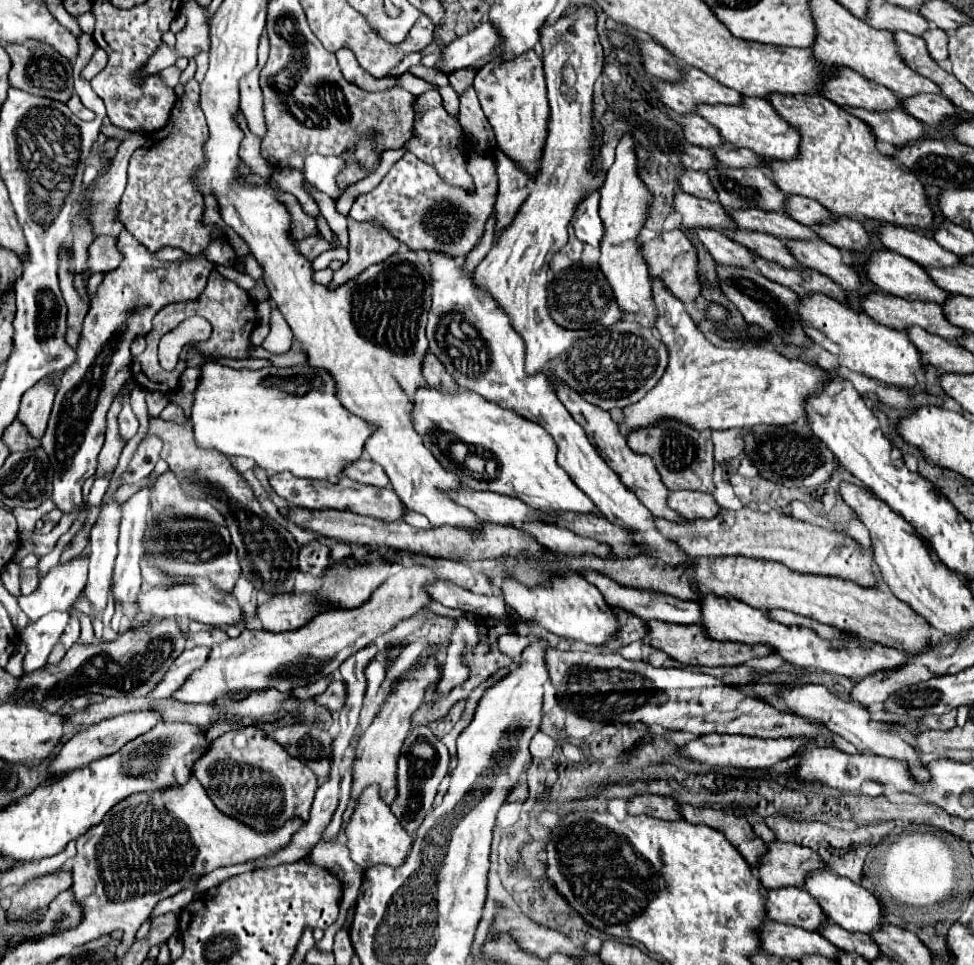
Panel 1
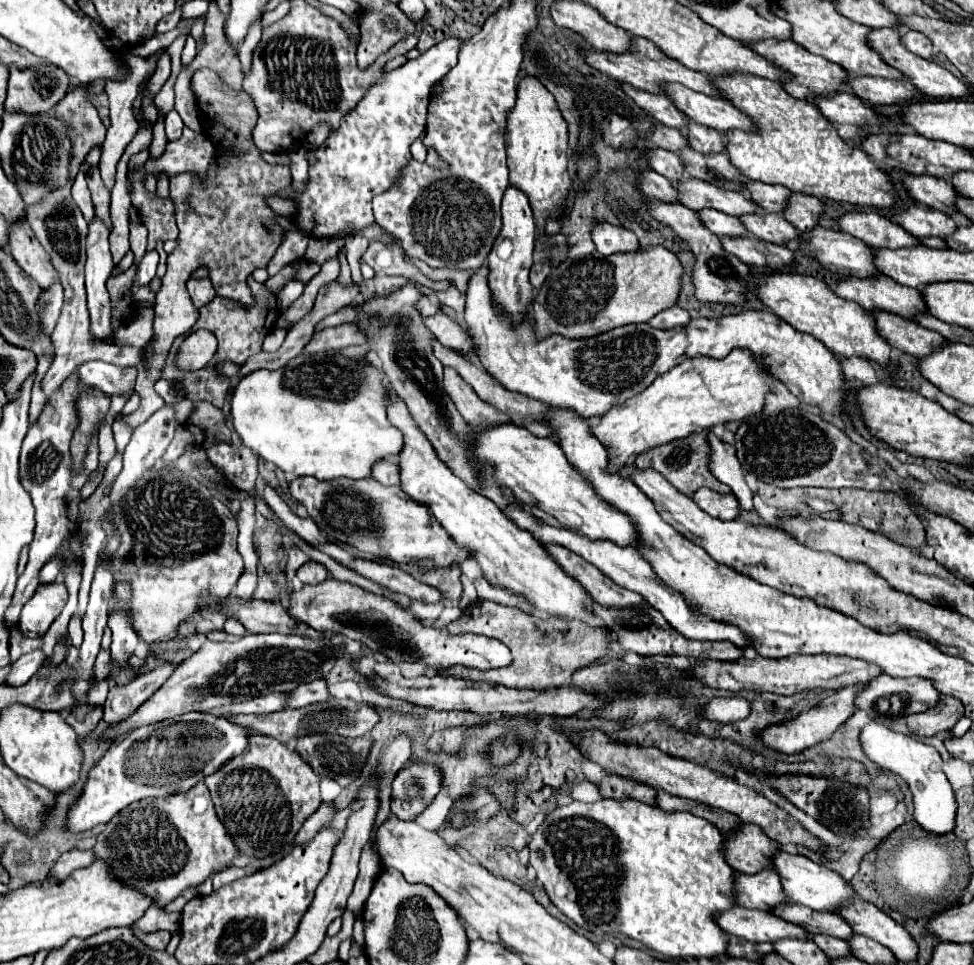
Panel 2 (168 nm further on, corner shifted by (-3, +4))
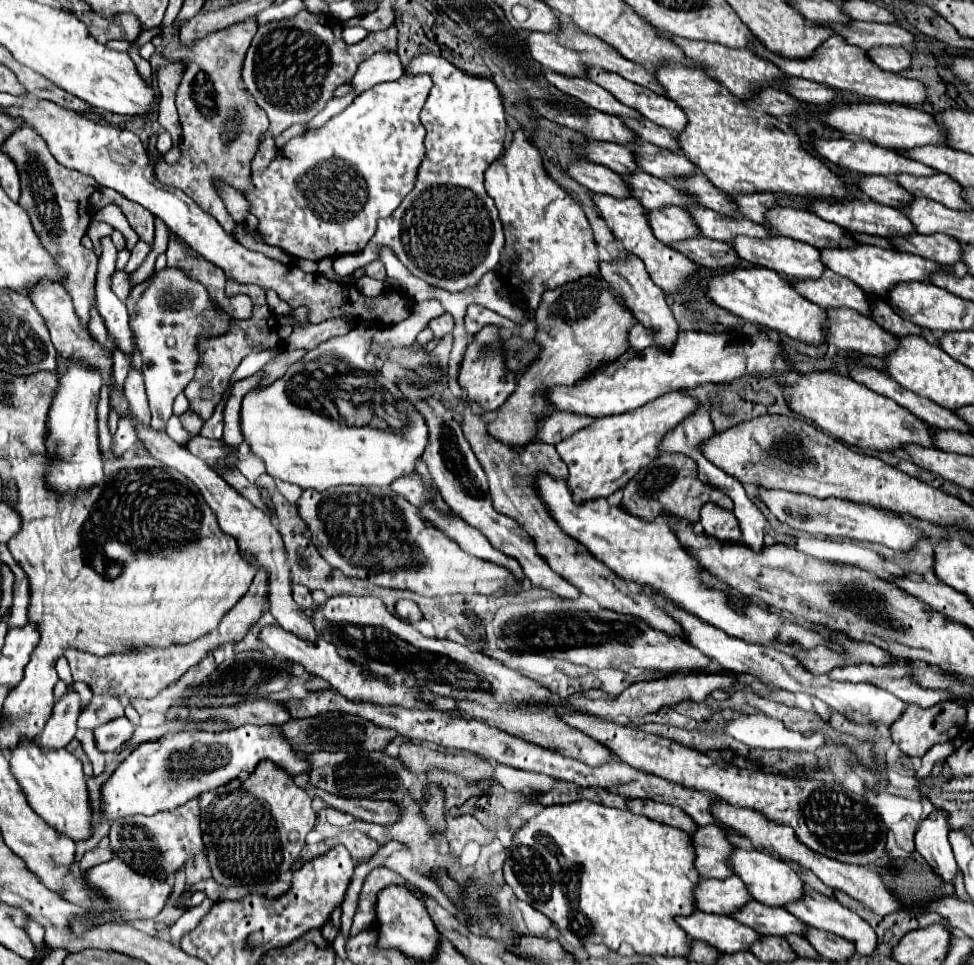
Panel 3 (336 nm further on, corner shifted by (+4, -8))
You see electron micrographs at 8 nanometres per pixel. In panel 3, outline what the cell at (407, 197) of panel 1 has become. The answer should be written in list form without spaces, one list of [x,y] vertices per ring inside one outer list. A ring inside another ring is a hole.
[[[419,54],[417,58],[413,58],[407,72],[411,74],[427,72],[433,78],[433,88],[421,114],[421,124],[427,130],[425,158],[421,160],[415,188],[405,196],[401,206],[391,216],[377,220],[377,232],[371,238],[369,246],[361,252],[365,256],[359,254],[353,266],[361,268],[369,264],[371,260],[375,260],[375,246],[387,244],[389,248],[395,250],[397,258],[413,276],[425,280],[431,286],[439,286],[449,292],[461,292],[477,286],[477,282],[483,278],[485,272],[495,270],[503,250],[503,226],[499,220],[499,212],[483,186],[485,170],[503,152],[505,146],[507,124],[503,98],[489,78],[469,74],[441,56]]]

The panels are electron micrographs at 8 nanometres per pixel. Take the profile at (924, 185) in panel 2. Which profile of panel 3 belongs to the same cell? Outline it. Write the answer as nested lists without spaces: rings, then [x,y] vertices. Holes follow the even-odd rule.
[[[865,176],[865,178],[861,178],[859,186],[871,200],[891,206],[891,208],[905,210],[905,206],[909,206],[909,202],[913,202],[913,194],[909,194],[903,186],[897,186],[893,178]]]

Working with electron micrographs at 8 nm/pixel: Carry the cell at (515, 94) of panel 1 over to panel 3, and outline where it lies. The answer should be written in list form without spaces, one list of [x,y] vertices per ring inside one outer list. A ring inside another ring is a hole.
[[[517,128],[513,132],[511,144],[505,148],[505,154],[501,154],[501,158],[497,158],[497,162],[493,162],[493,166],[489,166],[489,170],[485,172],[485,190],[495,200],[499,218],[505,228],[505,254],[501,256],[501,274],[509,284],[513,278],[513,282],[519,282],[523,286],[525,290],[523,302],[529,310],[537,308],[541,294],[545,290],[571,282],[571,280],[579,280],[581,276],[597,274],[599,256],[597,256],[597,248],[593,242],[593,232],[589,228],[589,222],[581,206],[547,174],[543,166],[543,156],[539,148],[529,140],[525,128]],[[515,252],[519,256],[519,262],[513,268],[509,268],[507,262],[513,258]]]

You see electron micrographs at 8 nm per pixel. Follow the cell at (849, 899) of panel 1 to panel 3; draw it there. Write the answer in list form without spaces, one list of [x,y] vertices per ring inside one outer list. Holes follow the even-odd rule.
[[[737,848],[731,858],[729,858],[729,864],[733,866],[735,874],[741,876],[741,880],[745,882],[749,894],[765,904],[765,906],[777,906],[777,908],[785,908],[787,904],[793,904],[797,900],[803,898],[805,894],[805,884],[801,882],[801,878],[797,876],[797,872],[783,860],[779,858],[771,858],[769,854],[761,852],[761,850],[743,850],[743,848]]]

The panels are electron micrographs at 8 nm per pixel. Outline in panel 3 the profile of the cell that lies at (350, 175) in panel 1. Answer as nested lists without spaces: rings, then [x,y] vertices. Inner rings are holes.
[[[403,74],[395,82],[381,82],[359,94],[321,130],[289,140],[265,172],[253,172],[255,190],[247,194],[247,200],[251,202],[251,212],[259,218],[259,232],[265,242],[295,258],[315,262],[361,252],[375,234],[375,222],[393,214],[415,186],[417,166],[425,150],[425,128],[419,122],[419,112],[431,86],[429,74]]]

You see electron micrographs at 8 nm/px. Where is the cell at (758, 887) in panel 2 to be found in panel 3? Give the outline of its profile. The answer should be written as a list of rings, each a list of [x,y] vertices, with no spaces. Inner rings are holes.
[[[737,876],[725,880],[701,880],[695,890],[697,910],[711,914],[731,916],[751,900],[753,898],[749,890],[745,890],[745,882],[741,882]]]

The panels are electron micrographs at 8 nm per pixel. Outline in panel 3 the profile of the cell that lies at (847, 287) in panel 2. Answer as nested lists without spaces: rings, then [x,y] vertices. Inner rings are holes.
[[[825,270],[819,280],[799,280],[793,284],[795,290],[821,308],[853,308],[863,316],[871,316],[871,302],[867,294],[857,288],[855,282]]]

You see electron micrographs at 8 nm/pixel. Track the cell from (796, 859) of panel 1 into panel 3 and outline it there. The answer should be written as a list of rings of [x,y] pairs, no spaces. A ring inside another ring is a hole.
[[[719,824],[701,826],[693,836],[695,846],[695,866],[701,878],[729,878],[733,876],[733,868],[729,866],[729,856],[735,846],[729,840],[729,834]]]

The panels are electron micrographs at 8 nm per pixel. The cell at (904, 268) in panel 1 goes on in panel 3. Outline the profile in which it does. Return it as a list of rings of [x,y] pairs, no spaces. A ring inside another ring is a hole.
[[[771,236],[771,238],[735,238],[733,248],[737,250],[741,260],[747,260],[751,264],[775,270],[777,274],[785,274],[785,276],[793,276],[799,280],[807,280],[807,278],[821,278],[823,270],[827,268],[821,262],[821,250],[815,246],[809,246],[807,242],[797,242],[793,238],[785,238],[785,236]]]

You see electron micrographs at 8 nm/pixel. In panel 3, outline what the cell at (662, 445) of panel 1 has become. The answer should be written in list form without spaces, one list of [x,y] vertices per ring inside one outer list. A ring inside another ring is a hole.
[[[669,452],[659,454],[649,466],[645,466],[645,470],[639,470],[637,476],[629,484],[625,484],[623,500],[621,500],[627,512],[643,520],[657,520],[661,512],[669,512],[693,524],[699,520],[699,510],[705,502],[715,502],[727,510],[733,508],[733,502],[729,496],[725,496],[717,488],[711,488],[699,482],[697,466],[691,458],[687,458],[685,454],[669,454]]]

